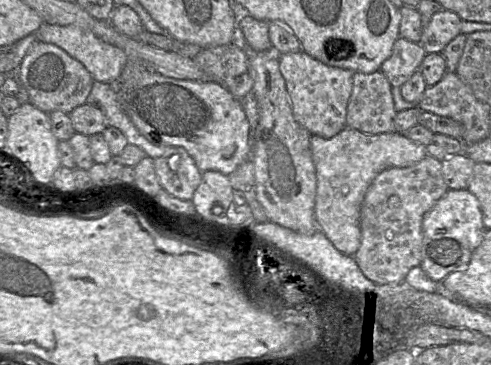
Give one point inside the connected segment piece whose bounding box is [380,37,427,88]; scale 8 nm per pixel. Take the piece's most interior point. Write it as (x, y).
(406, 58)

